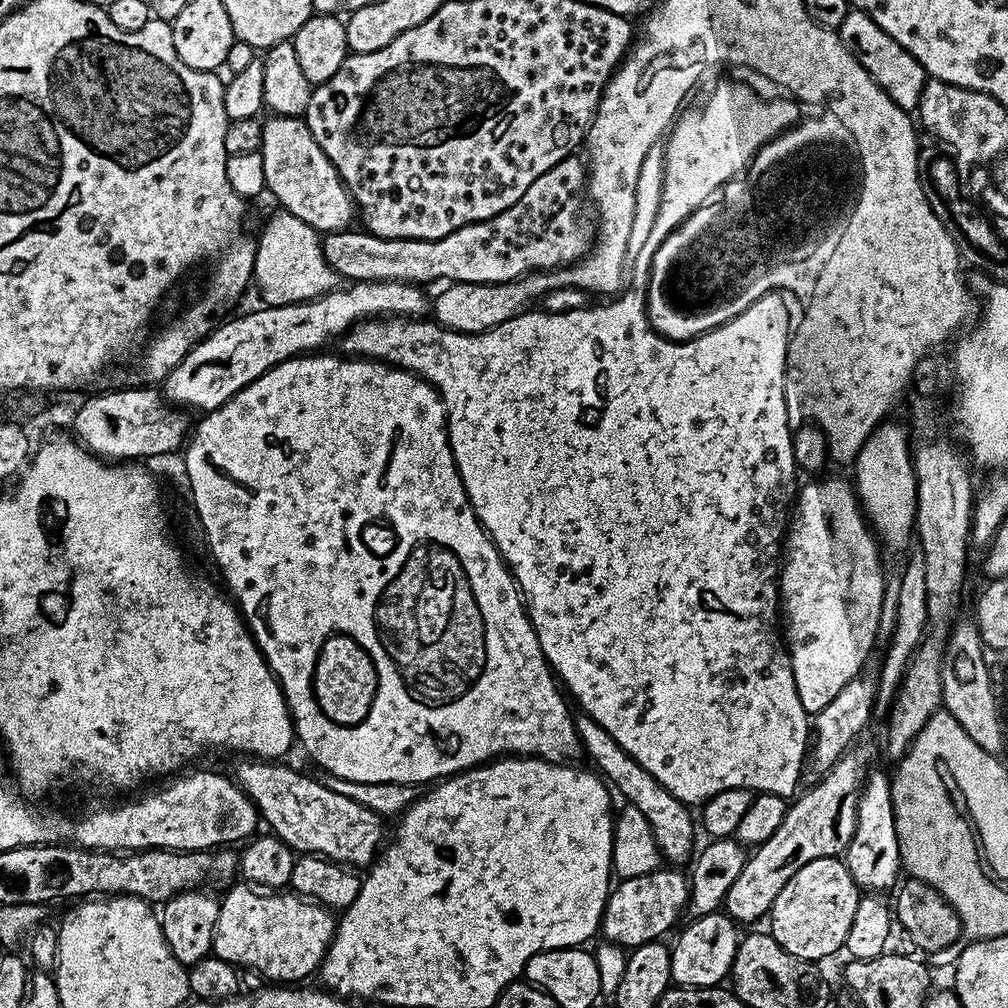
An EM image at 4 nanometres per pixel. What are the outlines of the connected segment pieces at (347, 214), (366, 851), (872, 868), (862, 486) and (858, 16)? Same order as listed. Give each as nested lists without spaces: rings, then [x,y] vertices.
[[[269,115],[263,121],[262,170],[266,170],[265,189],[280,203],[283,211],[300,218],[318,233],[338,232],[349,227],[354,220],[352,195],[334,166],[322,154],[322,146],[314,142],[314,134],[310,134],[303,119],[298,116]]]
[[[244,758],[234,771],[234,779],[238,787],[243,790],[254,802],[257,812],[260,813],[261,821],[269,824],[271,835],[279,838],[283,844],[289,844],[292,851],[297,854],[315,854],[326,860],[335,861],[345,866],[356,866],[354,864],[371,865],[381,851],[385,843],[384,836],[385,821],[381,815],[366,806],[360,805],[345,794],[336,793],[332,786],[319,784],[300,772],[280,764],[284,762],[273,762],[259,758]]]
[[[869,771],[865,775],[864,783],[860,786],[856,829],[842,859],[844,865],[850,870],[857,888],[872,894],[884,894],[887,888],[892,890],[897,887],[902,876],[902,861],[889,773]]]
[[[885,422],[880,427],[874,429],[870,434],[870,438],[862,446],[862,450],[856,455],[854,461],[854,469],[856,468],[856,480],[854,479],[854,487],[859,503],[862,505],[862,511],[875,535],[878,537],[881,545],[889,544],[892,548],[900,548],[908,539],[913,539],[914,525],[916,523],[916,472],[912,469],[912,452],[910,451],[910,444],[908,448],[908,436],[896,424]]]
[[[849,10],[846,14],[846,22],[842,22],[838,35],[850,50],[850,54],[854,54],[856,61],[870,74],[873,82],[899,108],[912,110],[919,105],[926,79],[924,67],[901,44],[894,42],[894,38],[890,38],[890,34],[886,34],[886,30],[882,30],[882,26],[874,22],[874,18],[870,18],[867,12]]]

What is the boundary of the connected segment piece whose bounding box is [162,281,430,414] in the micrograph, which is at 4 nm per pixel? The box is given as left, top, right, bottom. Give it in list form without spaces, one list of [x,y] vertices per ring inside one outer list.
[[[362,281],[352,282],[345,286],[339,286],[332,292],[324,293],[313,300],[302,301],[299,304],[278,305],[274,307],[260,306],[257,312],[248,312],[237,320],[225,319],[217,323],[216,327],[198,341],[188,351],[186,358],[170,370],[170,374],[162,381],[162,395],[167,403],[173,406],[183,406],[185,409],[201,408],[201,413],[207,414],[216,408],[220,408],[234,394],[241,392],[250,382],[254,382],[266,370],[270,370],[276,364],[284,360],[291,360],[301,354],[312,354],[323,344],[328,344],[332,339],[343,337],[348,329],[355,326],[359,320],[373,318],[387,318],[389,316],[406,316],[420,318],[429,311],[430,300],[424,297],[425,289],[415,284],[403,284],[401,281]]]

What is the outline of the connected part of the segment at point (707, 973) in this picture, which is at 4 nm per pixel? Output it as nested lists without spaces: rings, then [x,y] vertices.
[[[717,910],[697,916],[684,929],[679,929],[680,937],[676,941],[671,941],[670,947],[670,974],[672,984],[682,986],[714,986],[723,985],[729,979],[732,963],[736,957],[736,951],[740,945],[741,933],[736,933],[738,929],[737,921],[723,911]]]

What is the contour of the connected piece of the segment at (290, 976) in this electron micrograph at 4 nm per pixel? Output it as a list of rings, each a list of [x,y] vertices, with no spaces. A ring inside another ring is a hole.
[[[236,882],[227,889],[225,896],[219,897],[220,909],[218,910],[218,922],[214,926],[214,938],[212,939],[211,955],[222,958],[226,962],[236,965],[237,969],[245,970],[244,968],[253,968],[256,972],[261,972],[265,976],[265,981],[268,982],[300,982],[303,976],[308,976],[319,969],[320,964],[324,961],[324,956],[328,953],[328,948],[332,944],[332,938],[336,934],[337,921],[334,919],[333,913],[329,911],[323,904],[313,902],[311,899],[305,899],[296,894],[292,890],[257,890],[255,887],[249,886],[244,882]]]

